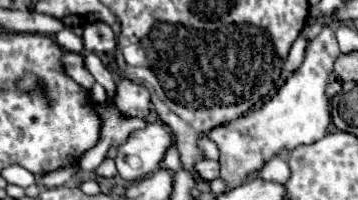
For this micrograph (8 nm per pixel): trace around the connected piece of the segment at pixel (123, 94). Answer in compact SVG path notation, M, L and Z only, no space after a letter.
M121 78L117 82L113 108L119 110L125 118L147 118L149 116L149 90L141 84Z

